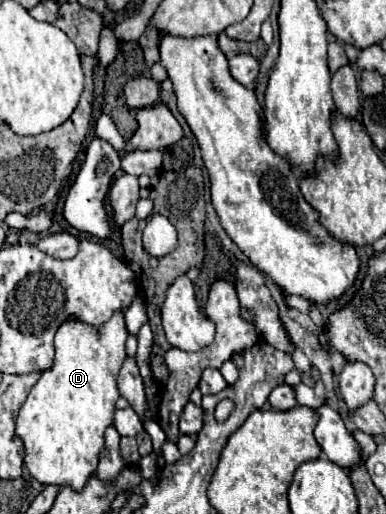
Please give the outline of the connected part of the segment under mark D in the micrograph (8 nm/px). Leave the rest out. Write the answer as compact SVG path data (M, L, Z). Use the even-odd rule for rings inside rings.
M121 310L115 312L101 326L91 326L77 318L67 318L55 332L53 366L41 372L41 378L31 388L17 416L17 436L25 444L25 466L29 468L31 476L35 476L41 484L57 484L57 486L71 486L73 490L83 490L89 476L97 470L99 452L105 446L103 432L109 424L113 424L115 402L119 398L117 374L127 358L125 354L127 336L129 332L125 328Z

